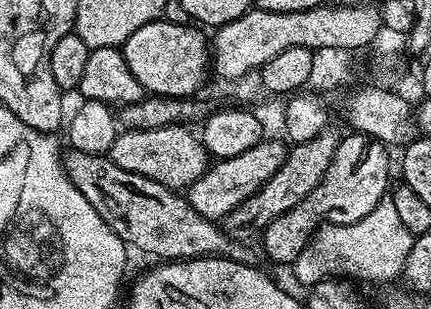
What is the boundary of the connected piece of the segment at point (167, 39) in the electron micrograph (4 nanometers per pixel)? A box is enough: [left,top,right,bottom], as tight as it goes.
[121,18,212,98]

